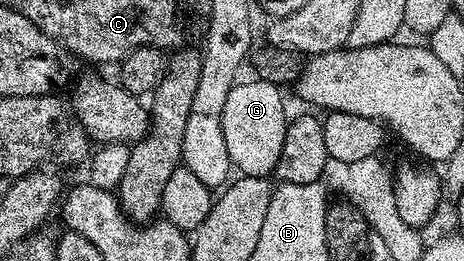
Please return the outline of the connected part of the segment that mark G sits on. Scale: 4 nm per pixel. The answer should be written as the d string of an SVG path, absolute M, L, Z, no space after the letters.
M258 78L236 82L225 98L225 110L221 114L221 130L225 134L225 150L229 150L232 165L242 175L270 177L281 158L289 113L283 109L280 85L270 84Z

